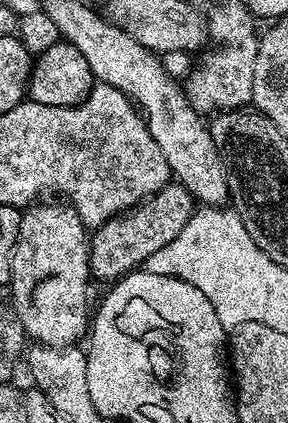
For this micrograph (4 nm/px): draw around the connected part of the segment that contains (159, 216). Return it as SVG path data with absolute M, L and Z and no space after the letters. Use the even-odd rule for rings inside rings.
M179 183L163 185L153 197L147 197L134 209L121 213L119 217L111 217L104 225L95 226L90 237L88 264L93 278L100 281L115 282L124 276L139 270L147 257L154 251L170 243L182 227L192 217L194 200L190 191Z

